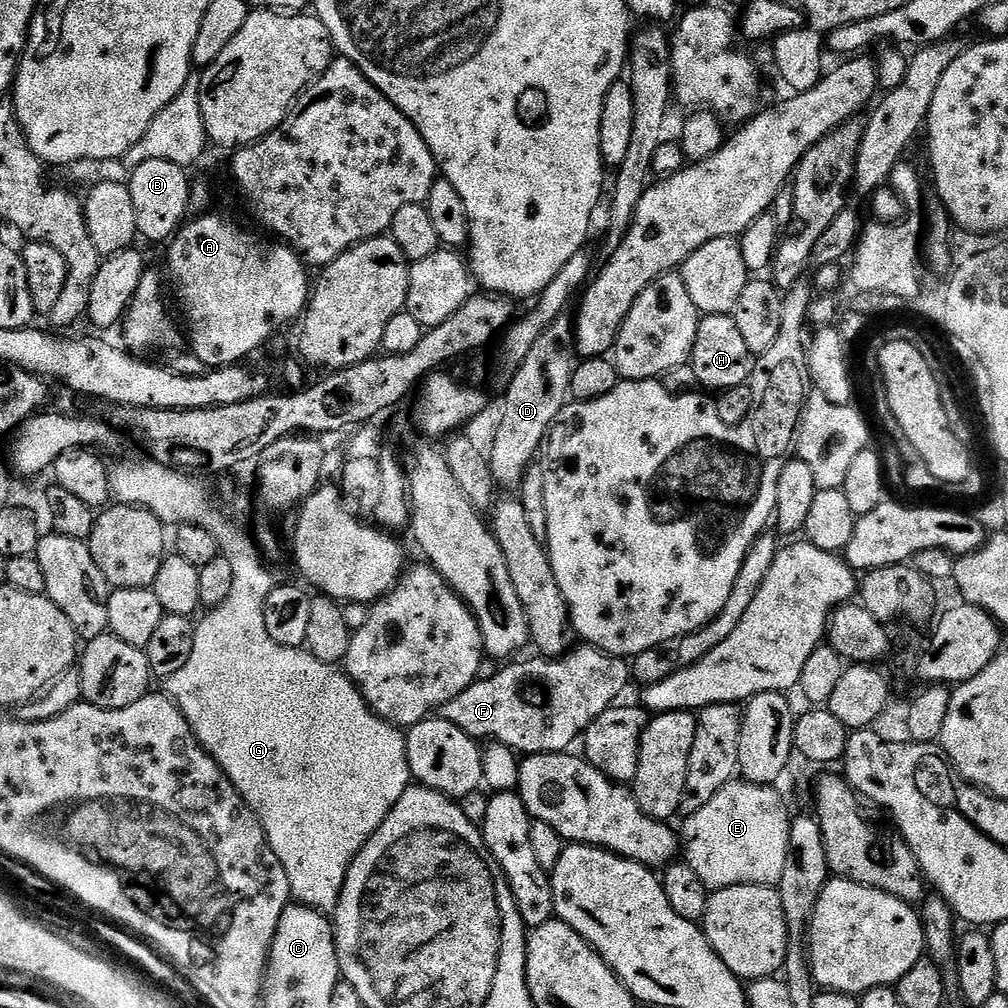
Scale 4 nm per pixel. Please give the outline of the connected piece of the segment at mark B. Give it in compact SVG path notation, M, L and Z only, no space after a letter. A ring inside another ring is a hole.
M151 160L142 162L142 166L131 169L130 178L126 183L130 190L130 202L134 202L134 218L136 230L154 243L163 245L171 241L185 223L184 211L189 211L192 199L192 184L188 180L189 173L179 168L174 162ZM164 240L164 241L163 241Z

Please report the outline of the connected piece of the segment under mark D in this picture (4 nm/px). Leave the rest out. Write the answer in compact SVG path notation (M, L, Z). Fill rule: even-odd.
M562 314L539 336L530 353L520 364L509 384L498 410L498 422L492 436L488 459L495 485L514 490L537 457L548 428L569 403L570 378L576 365L575 323Z

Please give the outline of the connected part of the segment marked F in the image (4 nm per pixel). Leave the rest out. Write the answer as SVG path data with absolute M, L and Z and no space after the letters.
M576 646L555 658L535 659L524 660L521 664L508 662L501 667L505 667L501 672L477 678L469 688L462 690L462 694L450 698L450 702L438 709L439 719L458 726L458 730L477 742L495 742L512 749L516 754L538 756L542 752L567 753L571 749L568 747L583 732L585 735L596 719L619 701L616 699L623 694L624 687L630 684L630 664L627 659L609 656L591 646Z

